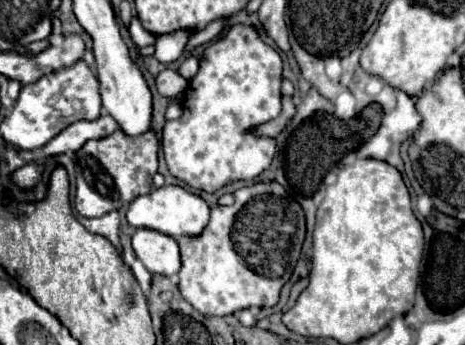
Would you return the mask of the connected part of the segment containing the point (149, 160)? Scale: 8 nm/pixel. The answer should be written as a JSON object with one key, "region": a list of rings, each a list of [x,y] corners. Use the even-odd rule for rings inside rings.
{"region":[[[150,128],[140,136],[128,136],[116,130],[110,136],[88,140],[76,152],[76,210],[80,216],[98,218],[122,204],[132,202],[136,196],[148,194],[152,186],[152,176],[158,170],[158,138]]]}

